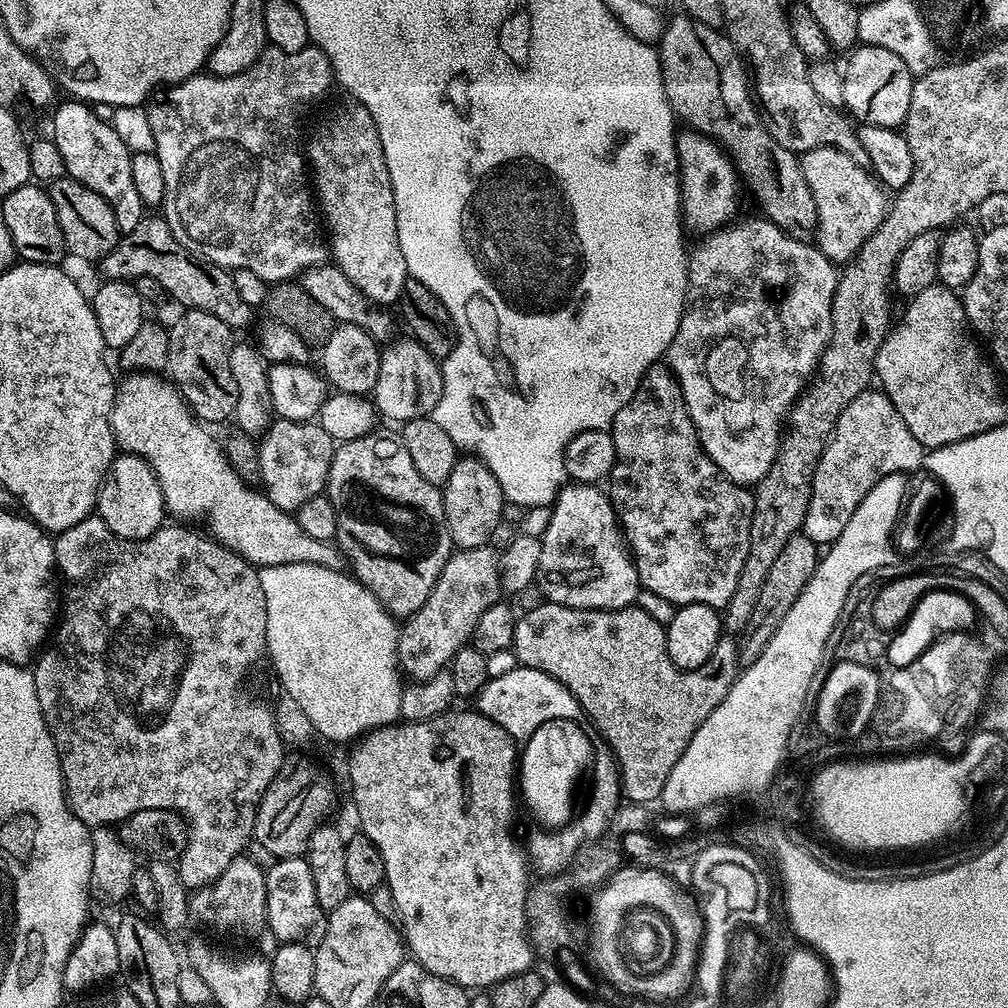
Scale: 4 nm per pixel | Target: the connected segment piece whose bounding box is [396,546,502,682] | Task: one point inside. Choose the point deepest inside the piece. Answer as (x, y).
(470, 583)

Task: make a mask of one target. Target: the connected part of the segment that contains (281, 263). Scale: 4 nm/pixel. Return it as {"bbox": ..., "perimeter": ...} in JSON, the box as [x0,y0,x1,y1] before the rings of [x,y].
{"bbox":[148,46,334,282],"perimeter":[[[268,46],[265,47],[263,54],[261,54],[256,60],[256,64],[254,66],[250,66],[246,70],[242,70],[238,74],[234,74],[233,76],[213,76],[211,74],[197,74],[189,78],[189,80],[181,80],[179,84],[171,85],[167,89],[168,92],[164,97],[161,98],[160,101],[157,102],[156,105],[151,105],[148,108],[148,117],[150,118],[150,126],[154,129],[154,142],[156,143],[156,157],[158,158],[158,162],[162,162],[162,178],[166,182],[166,194],[164,195],[164,202],[162,205],[162,215],[164,221],[170,226],[170,230],[174,234],[174,238],[178,238],[178,242],[182,242],[182,246],[186,246],[186,250],[188,252],[192,252],[196,256],[202,256],[205,260],[213,260],[214,263],[218,265],[220,268],[226,269],[234,269],[234,268],[245,268],[246,270],[254,270],[254,274],[258,274],[258,278],[262,278],[263,280],[267,280],[269,282],[288,282],[293,278],[299,277],[300,273],[304,271],[305,268],[309,268],[310,266],[314,266],[315,264],[325,263],[329,259],[330,256],[330,248],[326,243],[325,237],[322,235],[320,237],[320,232],[316,229],[316,224],[312,221],[312,208],[314,212],[314,196],[311,191],[308,192],[300,192],[304,188],[304,180],[306,184],[306,160],[302,155],[302,144],[295,140],[296,136],[296,115],[299,114],[303,108],[308,108],[312,103],[315,102],[316,99],[319,98],[320,95],[323,94],[324,91],[327,90],[328,87],[333,87],[334,84],[334,73],[332,67],[330,66],[330,62],[326,58],[326,54],[321,48],[315,46],[309,46],[307,48],[303,48],[302,50],[298,50],[297,52],[283,52],[282,50],[278,50],[277,48]]]}

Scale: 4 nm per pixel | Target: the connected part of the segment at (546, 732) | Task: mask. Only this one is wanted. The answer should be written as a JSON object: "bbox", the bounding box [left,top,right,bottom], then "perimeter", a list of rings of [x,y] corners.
{"bbox":[518,719,594,830],"perimeter":[[[551,719],[538,727],[523,743],[518,758],[518,786],[531,814],[541,827],[556,830],[565,827],[573,817],[572,794],[580,774],[594,758],[591,744],[579,721]]]}

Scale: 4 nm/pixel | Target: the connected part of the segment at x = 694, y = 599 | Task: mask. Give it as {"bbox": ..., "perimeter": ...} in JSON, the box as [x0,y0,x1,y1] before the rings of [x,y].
{"bbox":[606,362,754,610],"perimeter":[[[657,362],[652,365],[652,368],[644,375],[644,380],[634,394],[634,398],[630,398],[630,402],[626,402],[626,406],[622,406],[622,410],[618,410],[618,414],[612,419],[610,431],[614,438],[616,465],[612,467],[612,475],[610,483],[607,485],[609,488],[606,488],[606,495],[612,502],[612,509],[616,511],[616,519],[620,522],[632,558],[636,562],[641,589],[653,591],[654,594],[658,594],[659,597],[675,606],[705,604],[711,608],[723,610],[738,586],[738,574],[742,574],[742,566],[746,562],[750,550],[750,526],[754,514],[753,493],[747,487],[733,484],[720,471],[720,467],[704,453],[704,448],[700,444],[700,436],[696,433],[696,427],[688,413],[688,407],[680,389],[680,381],[677,380],[675,372],[668,367],[667,363]]]}

